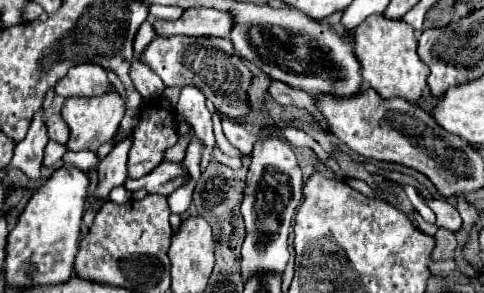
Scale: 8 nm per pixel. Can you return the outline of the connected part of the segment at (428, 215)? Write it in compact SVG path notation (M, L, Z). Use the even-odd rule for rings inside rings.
M397 185L396 187L400 190L403 190L406 195L408 195L412 206L416 211L419 212L425 221L430 223L436 222L436 215L426 204L422 203L414 187L410 185Z

